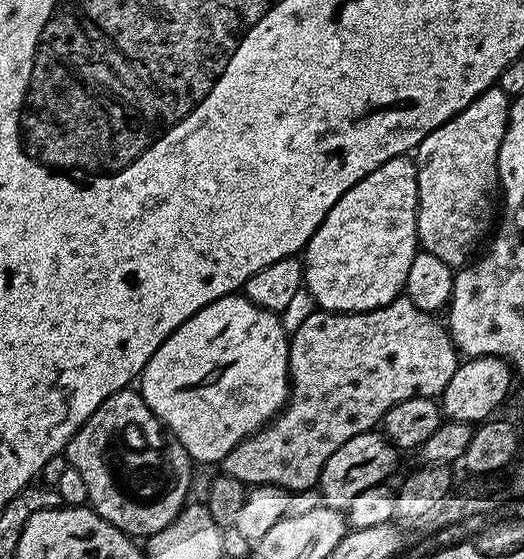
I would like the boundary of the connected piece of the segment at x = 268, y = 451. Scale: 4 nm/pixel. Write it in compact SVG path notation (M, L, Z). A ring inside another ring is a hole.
M406 297L390 301L390 305L382 305L373 311L351 311L349 315L341 315L335 311L312 310L310 317L306 317L306 321L302 321L302 325L298 325L298 329L291 332L288 341L288 382L290 384L288 402L271 423L261 427L247 439L243 439L238 446L230 449L230 453L226 453L222 461L223 474L252 487L282 487L289 493L315 488L320 481L322 465L326 465L330 456L336 450L342 449L342 445L346 445L350 437L358 437L358 433L373 430L383 420L384 414L394 409L394 405L398 405L398 401L410 401L410 397L436 399L446 389L446 385L450 385L450 377L454 377L458 366L458 352L456 346L452 344L452 337L448 333L447 326L436 319L439 318L433 312L418 309L418 305L414 305L414 301Z

